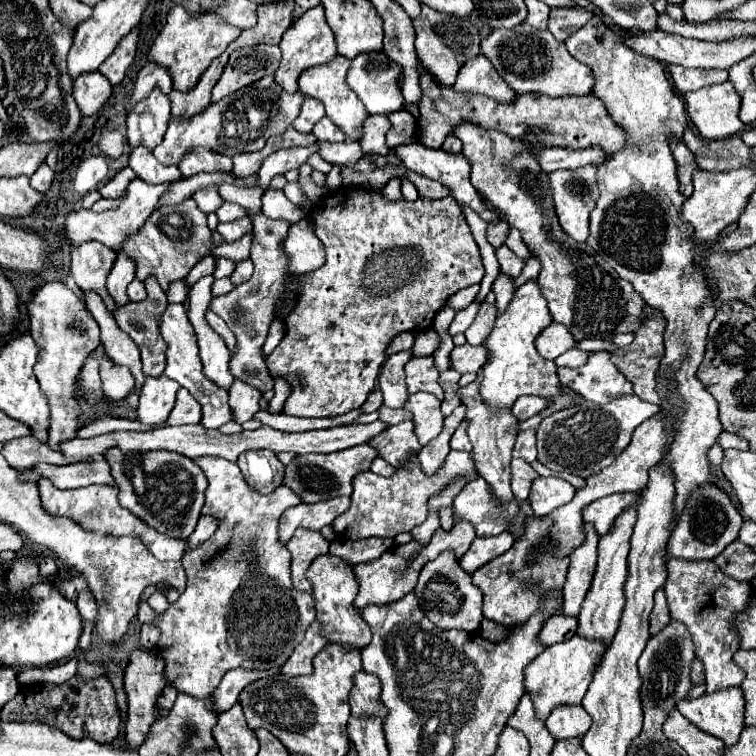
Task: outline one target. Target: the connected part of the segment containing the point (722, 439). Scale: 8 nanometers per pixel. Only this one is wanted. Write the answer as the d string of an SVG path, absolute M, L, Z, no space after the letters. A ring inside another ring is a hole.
M722 431L718 435L718 445L722 445L722 449L732 449L732 447L734 449L750 449L748 443L740 435L730 433L730 431Z

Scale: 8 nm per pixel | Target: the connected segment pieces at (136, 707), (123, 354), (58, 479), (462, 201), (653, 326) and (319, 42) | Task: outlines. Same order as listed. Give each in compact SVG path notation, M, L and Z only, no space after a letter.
M134 651L130 657L130 663L124 673L124 687L128 693L128 723L126 723L128 747L140 747L140 743L148 735L150 725L158 719L158 715L162 715L160 707L156 705L156 699L166 685L164 677L162 677L162 669L164 669L164 663L160 657L156 657L156 653Z
M86 293L86 305L90 313L94 315L96 323L100 325L102 331L102 343L106 347L106 353L118 363L130 367L136 379L136 388L141 389L145 381L145 375L142 372L142 359L140 359L140 349L138 345L130 339L128 333L124 333L114 315L104 307L104 303L98 299L100 295L96 293Z
M104 459L94 463L70 463L70 465L36 463L30 469L20 471L20 481L38 483L40 479L50 479L52 485L58 489L76 489L76 487L86 487L92 483L114 485L110 467L108 463L104 463Z
M408 143L408 145L402 145L402 147L396 147L396 155L402 159L406 169L442 183L450 191L450 195L458 201L458 205L474 209L484 221L498 219L498 213L490 211L486 199L472 187L472 183L470 183L470 163L462 153L454 155L454 153L448 153L448 151L442 151L442 149L430 149L422 143Z
M644 305L644 319L640 321L640 327L634 331L634 341L628 347L622 349L612 349L612 363L634 383L634 393L640 395L640 399L648 403L660 405L656 397L656 371L660 367L662 355L664 355L664 329L666 329L666 319L658 307Z
M312 7L308 9L282 37L280 41L280 49L282 49L282 63L280 69L274 73L274 81L288 93L296 93L298 91L298 77L302 71L316 67L316 65L326 65L336 57L336 41L334 41L334 33L328 27L326 19L324 19L324 7Z

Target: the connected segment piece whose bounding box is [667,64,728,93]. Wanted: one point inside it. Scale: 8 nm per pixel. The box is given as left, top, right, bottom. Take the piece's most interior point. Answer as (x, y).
(685, 79)

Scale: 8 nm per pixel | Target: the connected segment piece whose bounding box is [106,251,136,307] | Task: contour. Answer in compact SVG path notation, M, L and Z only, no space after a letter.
M120 251L118 259L114 263L114 269L110 271L108 281L106 281L106 287L108 287L110 295L116 299L118 307L122 307L128 301L126 287L134 281L134 277L136 277L136 263L132 263L130 255Z

